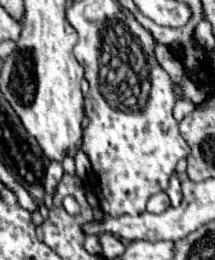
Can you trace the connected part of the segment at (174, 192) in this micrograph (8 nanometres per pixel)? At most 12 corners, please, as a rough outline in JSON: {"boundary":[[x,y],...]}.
{"boundary":[[178,177],[170,179],[168,193],[171,206],[182,201]]}

